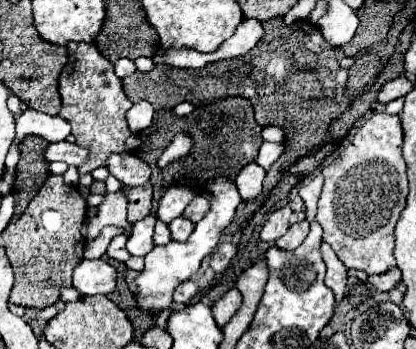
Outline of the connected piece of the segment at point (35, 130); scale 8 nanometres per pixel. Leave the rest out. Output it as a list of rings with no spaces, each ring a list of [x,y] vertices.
[[[27,109],[19,119],[17,119],[17,131],[27,135],[37,135],[49,143],[65,141],[65,137],[71,133],[71,125],[57,117],[57,115],[47,115],[41,111],[31,111]]]

